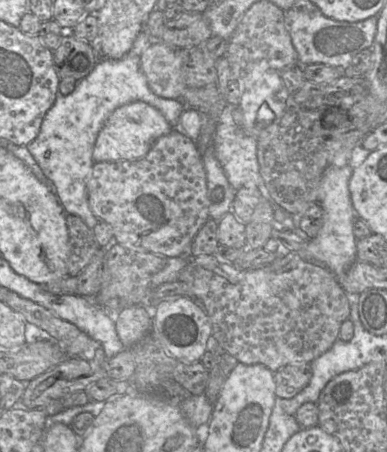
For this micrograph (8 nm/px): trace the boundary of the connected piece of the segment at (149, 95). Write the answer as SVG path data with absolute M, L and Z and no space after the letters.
M145 25L135 39L131 50L124 57L118 60L101 58L91 73L76 83L73 92L68 95L61 95L58 92L54 104L43 118L38 136L27 145L29 152L44 175L53 183L56 196L65 213L78 216L90 229L95 227L99 219L93 214L88 202L87 182L94 164L92 158L94 144L109 115L124 104L132 101L143 101L158 109L170 125L178 127L179 118L186 108L181 100L160 97L149 87L140 62L142 53L152 42L151 35Z

